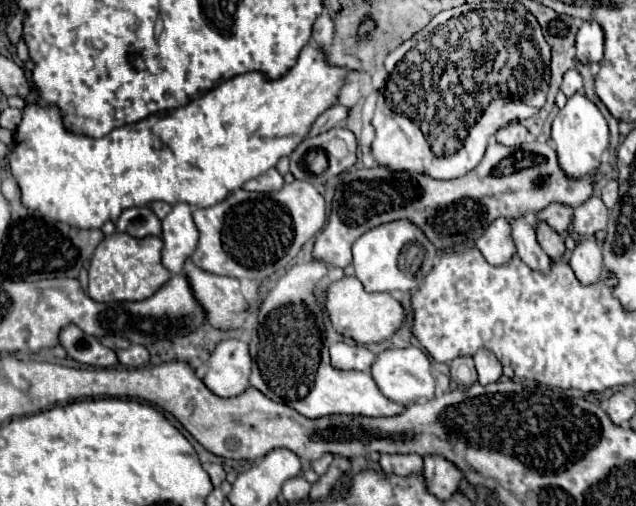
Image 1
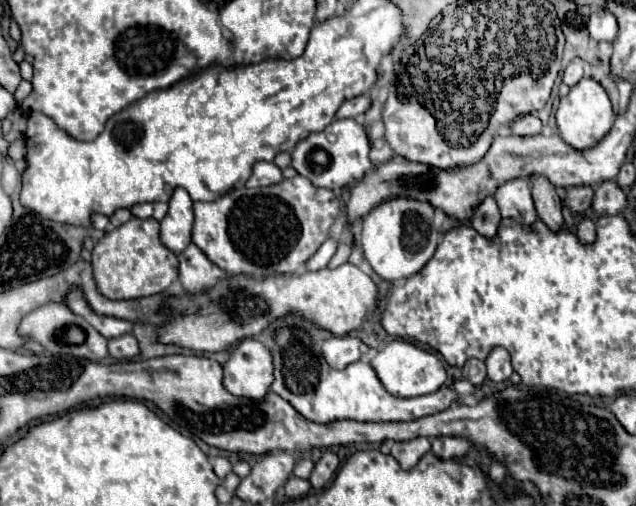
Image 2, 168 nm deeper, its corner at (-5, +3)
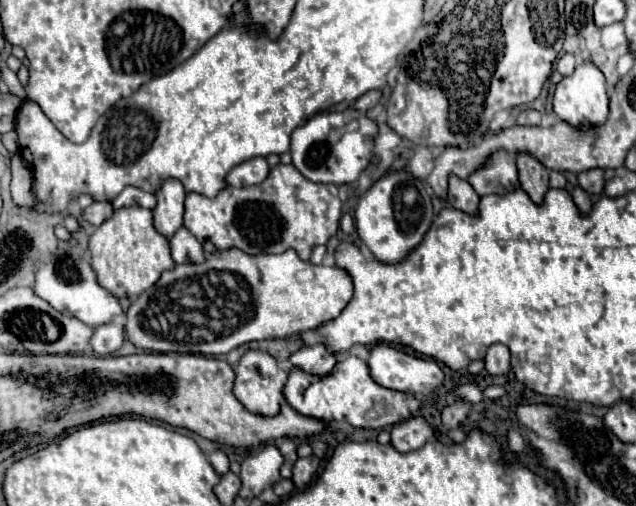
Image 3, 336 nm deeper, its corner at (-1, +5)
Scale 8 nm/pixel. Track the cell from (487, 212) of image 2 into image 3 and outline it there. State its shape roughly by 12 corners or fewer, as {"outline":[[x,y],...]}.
{"outline":[[449,178],[449,204],[469,216],[481,196],[467,180]]}

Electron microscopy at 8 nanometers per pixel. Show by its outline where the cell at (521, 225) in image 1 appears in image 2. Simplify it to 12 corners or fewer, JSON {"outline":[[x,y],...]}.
{"outline":[[527,178],[495,190],[501,216],[525,226],[537,220]]}

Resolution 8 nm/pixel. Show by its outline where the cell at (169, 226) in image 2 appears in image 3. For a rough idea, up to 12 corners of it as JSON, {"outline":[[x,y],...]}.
{"outline":[[167,180],[157,192],[155,230],[171,238],[183,226],[185,188]]}

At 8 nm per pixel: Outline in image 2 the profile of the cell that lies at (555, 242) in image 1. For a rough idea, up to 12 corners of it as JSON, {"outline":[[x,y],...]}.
{"outline":[[531,176],[539,220],[563,226],[557,188],[545,176]]}

